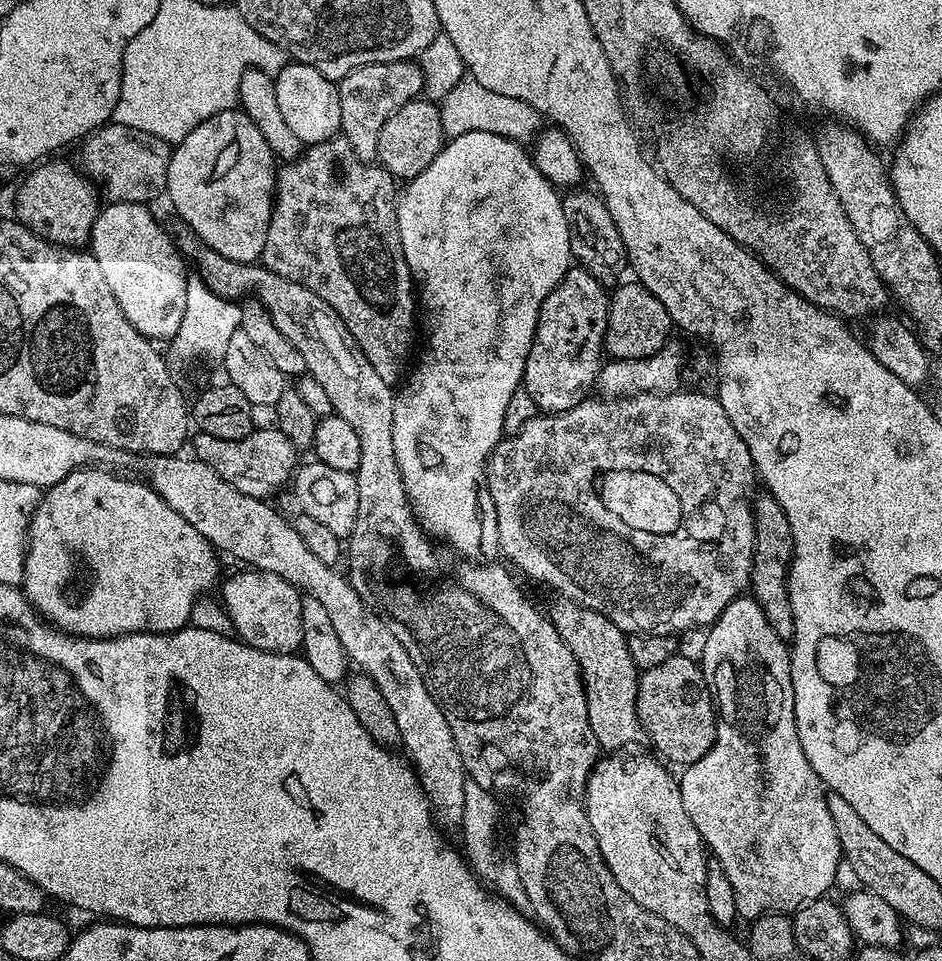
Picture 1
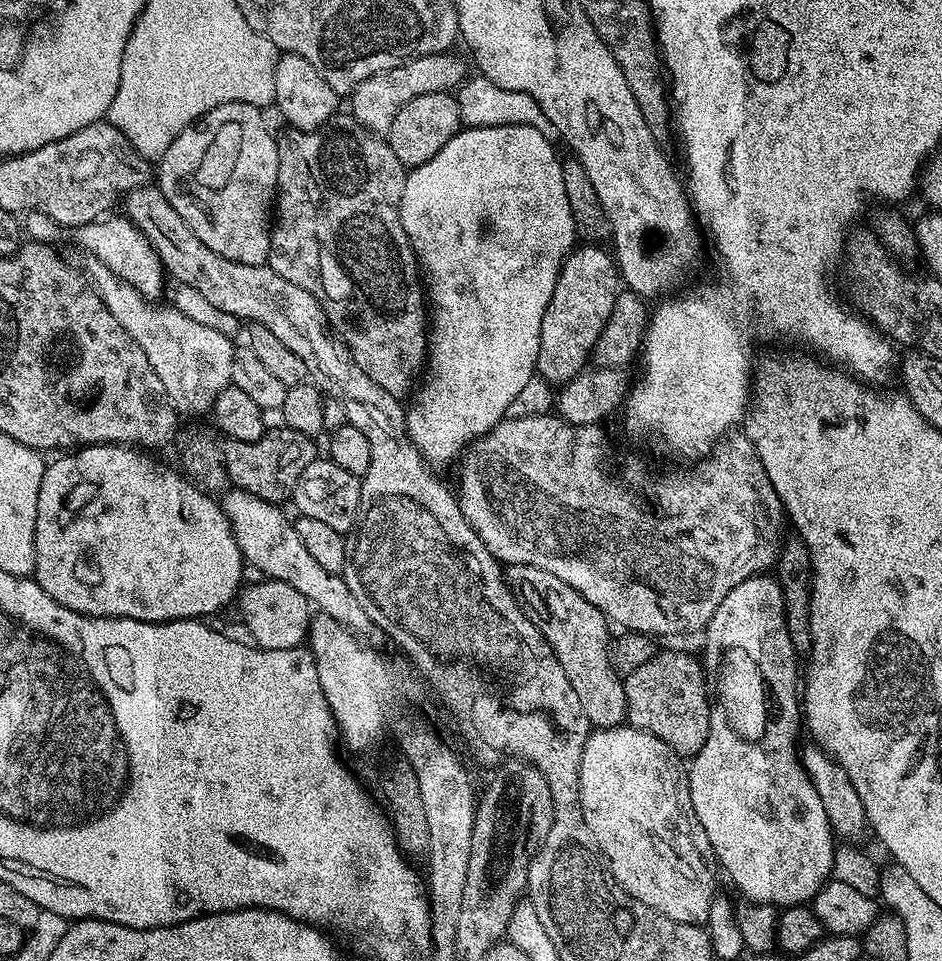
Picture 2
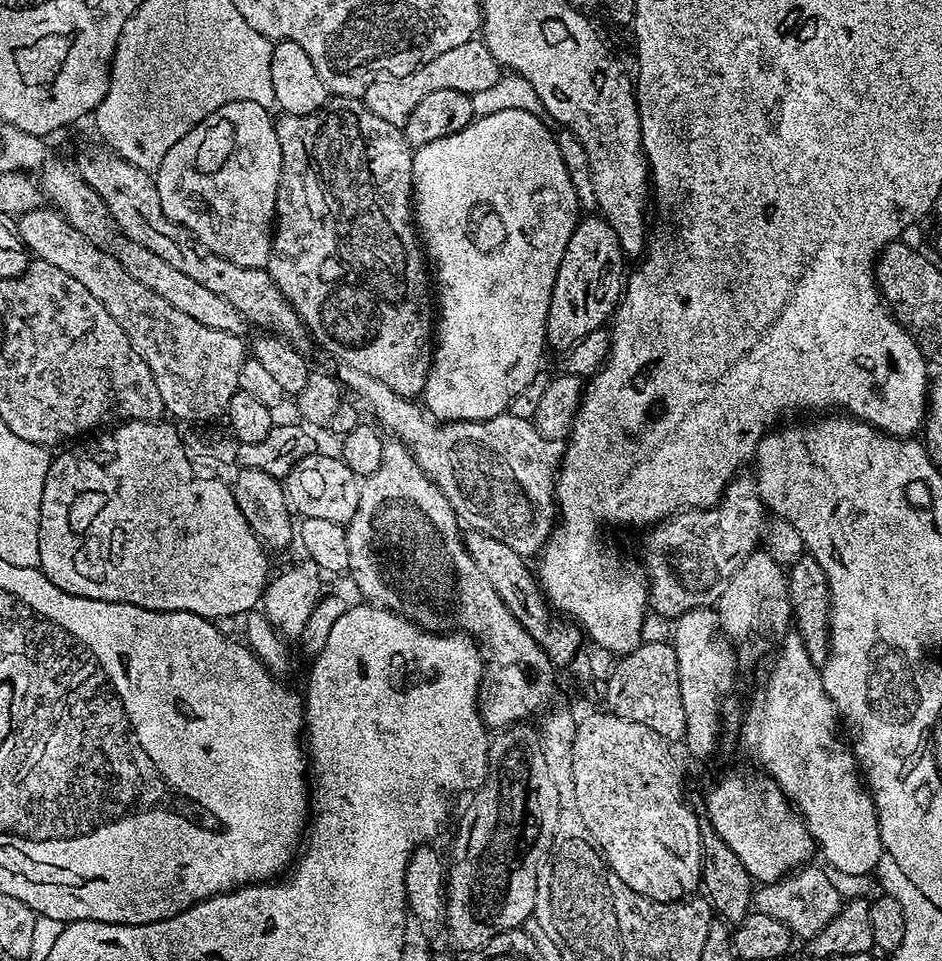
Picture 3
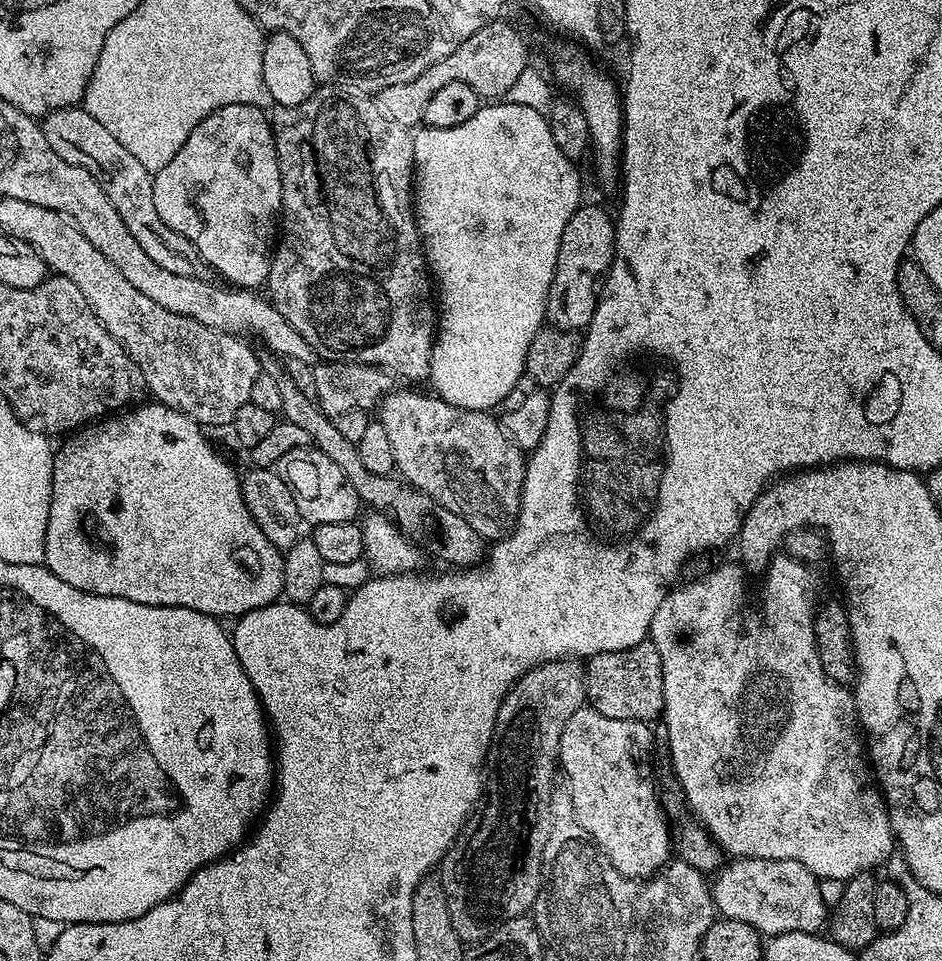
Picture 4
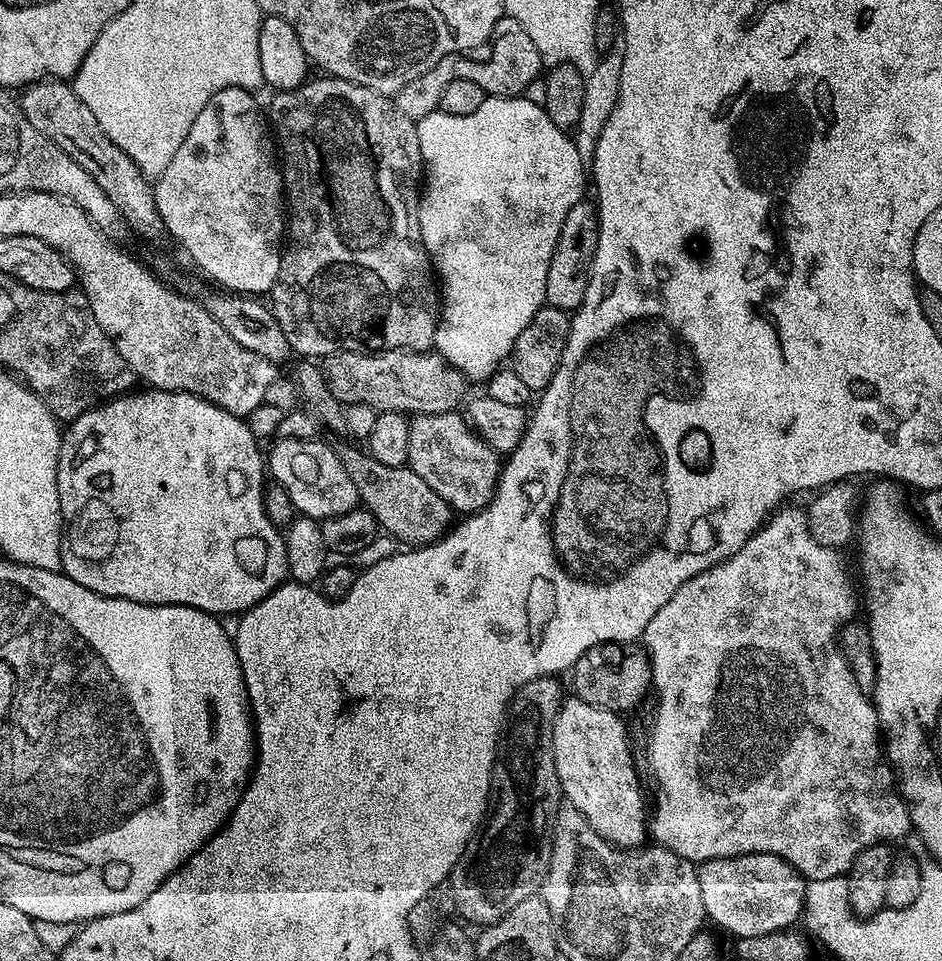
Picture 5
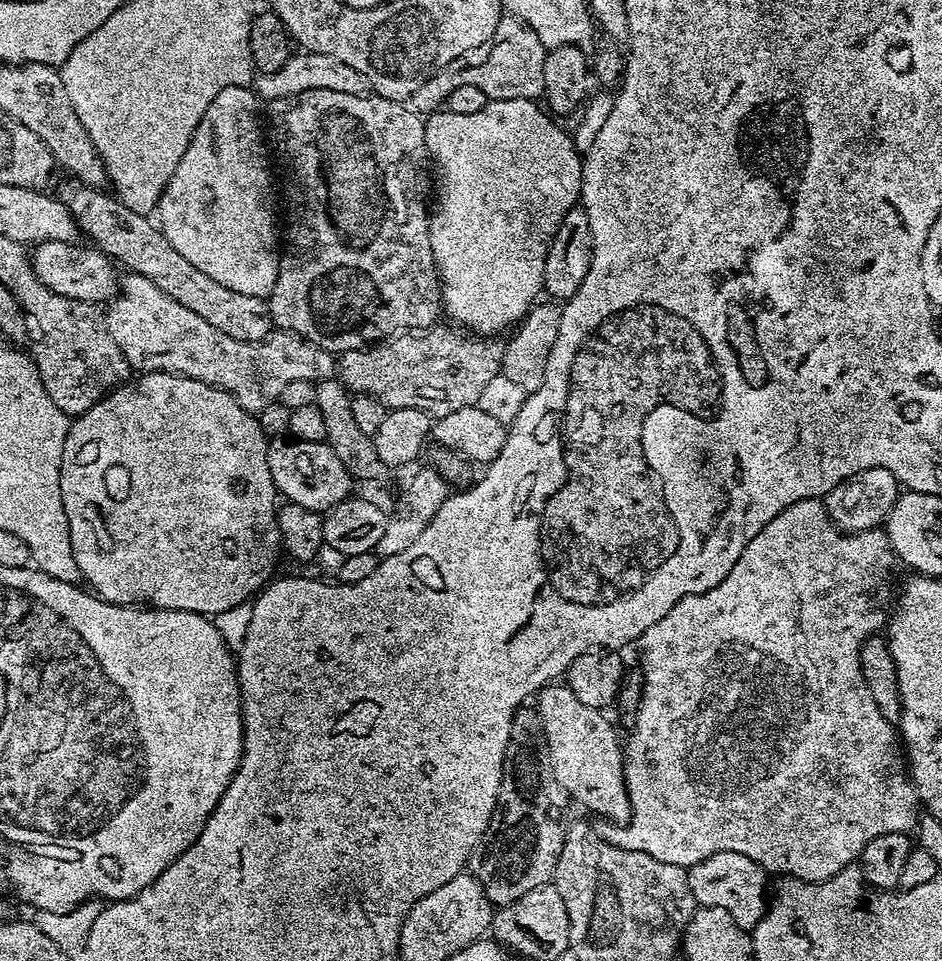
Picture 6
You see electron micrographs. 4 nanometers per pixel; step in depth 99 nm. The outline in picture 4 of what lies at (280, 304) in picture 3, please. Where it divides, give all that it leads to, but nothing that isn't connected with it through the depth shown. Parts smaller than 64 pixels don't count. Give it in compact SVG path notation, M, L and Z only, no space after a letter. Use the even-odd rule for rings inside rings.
M83 106L59 108L43 117L42 127L46 142L54 146L54 154L66 158L66 162L74 166L82 166L82 170L98 181L106 198L114 202L114 210L118 210L122 222L126 222L126 230L134 234L138 246L150 254L153 262L158 262L158 266L174 274L186 274L199 280L209 279L208 263L200 257L194 242L178 234L178 230L170 230L154 207L153 173L148 172L146 166L142 166L142 162L138 162L138 158L134 158L134 154L130 154L130 150L126 150L126 146L122 146L122 142L118 142L118 138L114 138L106 126L102 126L102 122L98 122L98 118L91 116Z

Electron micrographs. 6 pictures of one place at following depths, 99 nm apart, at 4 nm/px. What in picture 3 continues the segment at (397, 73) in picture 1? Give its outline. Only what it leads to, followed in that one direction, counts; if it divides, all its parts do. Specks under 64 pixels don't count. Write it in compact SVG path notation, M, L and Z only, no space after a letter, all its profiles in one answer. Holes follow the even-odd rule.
M473 38L462 42L462 46L454 46L454 50L446 50L446 54L438 54L438 58L430 58L422 67L416 68L405 76L385 76L374 82L364 91L362 97L364 105L382 122L390 122L397 126L403 126L406 118L426 98L426 94L434 94L434 90L458 90L469 94L478 90L486 90L494 86L502 75L502 69L494 54L484 45L483 39Z

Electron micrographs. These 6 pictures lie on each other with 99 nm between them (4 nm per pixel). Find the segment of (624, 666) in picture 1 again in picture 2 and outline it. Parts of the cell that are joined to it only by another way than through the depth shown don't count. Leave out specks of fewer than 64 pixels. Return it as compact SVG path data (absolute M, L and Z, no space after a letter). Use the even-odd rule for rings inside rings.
M510 564L503 569L503 573L508 589L514 594L516 605L526 614L526 618L530 618L530 622L534 622L534 626L544 635L544 641L558 658L562 670L566 670L566 678L570 678L570 686L574 686L574 694L578 694L582 714L586 714L589 725L593 729L621 727L625 723L628 711L624 681L612 662L610 637L608 638L608 628L610 629L608 617L568 583L548 573L547 570L538 570L538 566Z

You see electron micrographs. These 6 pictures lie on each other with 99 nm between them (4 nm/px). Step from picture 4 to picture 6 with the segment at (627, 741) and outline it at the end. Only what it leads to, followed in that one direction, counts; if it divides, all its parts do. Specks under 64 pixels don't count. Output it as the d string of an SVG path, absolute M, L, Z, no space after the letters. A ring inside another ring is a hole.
M553 682L541 688L534 704L544 722L554 778L562 782L569 797L608 820L616 820L612 822L631 820L632 803L624 781L624 748L621 737L620 740L616 737L615 726L604 717L605 713L594 706L586 706L586 702L578 702L564 682Z

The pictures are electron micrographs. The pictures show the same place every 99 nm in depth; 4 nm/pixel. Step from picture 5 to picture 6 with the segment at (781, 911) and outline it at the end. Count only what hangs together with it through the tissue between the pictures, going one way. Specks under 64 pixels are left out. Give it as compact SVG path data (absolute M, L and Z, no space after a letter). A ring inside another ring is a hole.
M733 852L710 854L710 858L702 858L702 862L687 869L687 874L690 890L699 907L722 906L722 910L729 912L734 922L738 922L738 926L749 930L763 920L770 903L770 891L768 892L770 876L761 864L746 858L746 854Z

